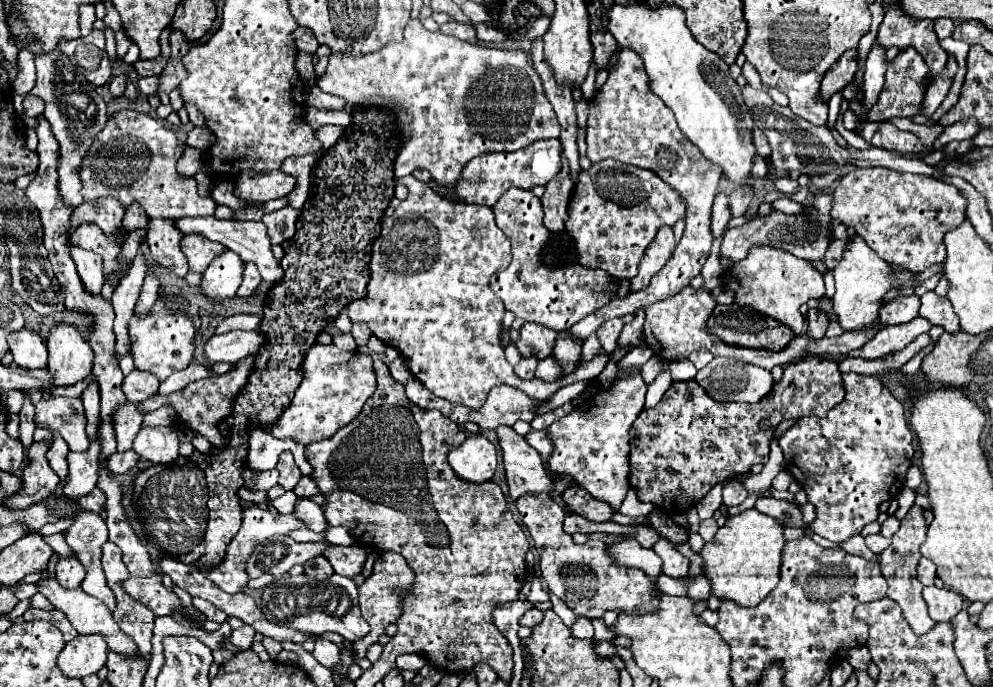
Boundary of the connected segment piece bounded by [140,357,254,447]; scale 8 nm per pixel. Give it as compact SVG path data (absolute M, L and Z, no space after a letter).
M246 357L244 361L236 361L234 363L234 369L230 369L228 373L224 375L218 375L218 377L206 377L206 379L200 379L200 381L194 381L190 385L186 385L184 389L176 391L176 393L170 393L168 397L150 397L146 399L140 409L144 409L146 413L162 407L162 405L172 405L176 411L178 411L178 419L176 419L176 425L182 427L182 429L194 429L194 431L200 431L214 447L222 447L226 445L226 439L220 435L218 431L218 423L228 417L228 413L232 411L232 401L234 397L240 393L240 389L244 387L250 371L252 371L252 363L254 363L254 357Z

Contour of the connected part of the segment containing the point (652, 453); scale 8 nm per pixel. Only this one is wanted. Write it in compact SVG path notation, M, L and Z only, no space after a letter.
M804 357L796 363L790 363L784 367L784 377L780 379L780 383L776 383L772 387L772 393L768 393L768 397L764 397L764 401L758 401L758 403L716 403L714 399L710 399L706 395L706 391L696 383L696 381L676 381L670 385L670 389L664 393L662 401L652 407L652 409L644 409L640 413L640 417L634 421L632 425L632 449L630 449L630 485L638 489L638 497L640 501L648 501L648 503L654 503L656 507L668 511L668 513L680 513L684 509L690 509L696 505L696 501L700 501L716 483L722 483L726 479L732 479L734 475L744 475L750 471L752 465L756 463L768 463L768 453L770 453L770 439L776 431L776 427L786 421L786 419L800 419L800 417L806 417L806 415L824 415L828 413L834 405L838 405L846 395L846 389L844 389L844 383L842 383L842 373L838 369L838 363L836 361L828 361L828 359L818 359L818 357Z

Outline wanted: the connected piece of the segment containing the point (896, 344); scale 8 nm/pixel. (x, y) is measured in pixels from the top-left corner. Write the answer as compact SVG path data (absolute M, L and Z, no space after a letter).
M916 317L902 325L886 325L878 331L878 335L868 341L868 345L854 349L848 353L848 357L864 357L864 359L876 359L894 351L904 349L908 343L912 343L920 333L930 331L932 323L924 317Z

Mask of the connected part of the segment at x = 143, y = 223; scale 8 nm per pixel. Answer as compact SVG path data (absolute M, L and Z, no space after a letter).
M132 205L132 207L128 207L126 209L126 215L124 215L124 229L126 229L126 233L132 233L132 231L136 231L136 229L148 229L148 215L144 213L144 209L140 209L140 205Z

